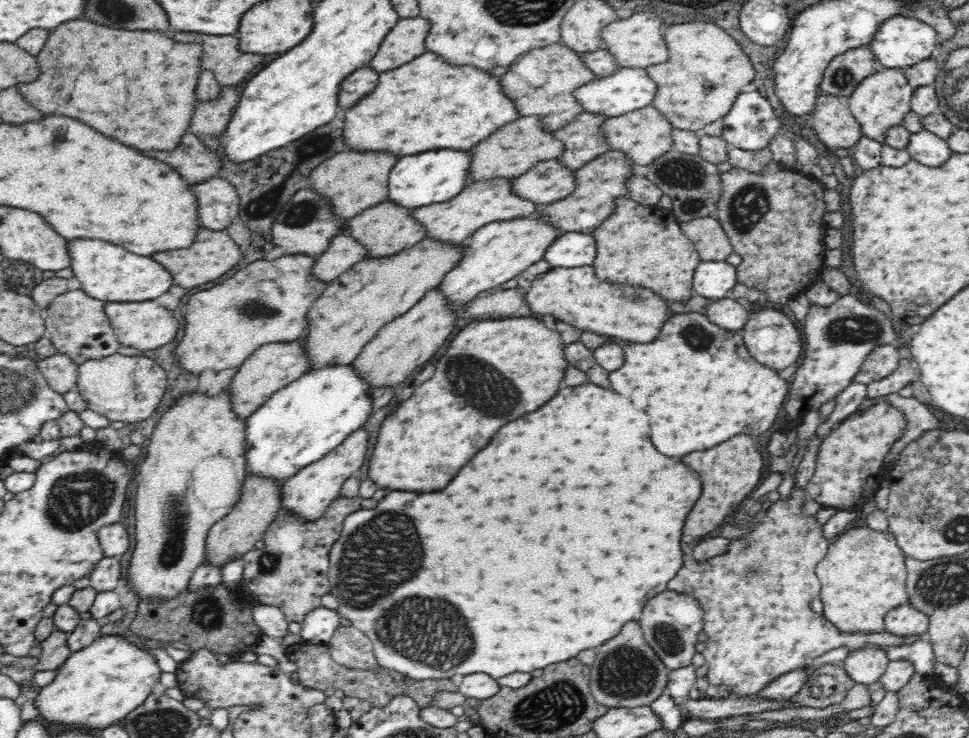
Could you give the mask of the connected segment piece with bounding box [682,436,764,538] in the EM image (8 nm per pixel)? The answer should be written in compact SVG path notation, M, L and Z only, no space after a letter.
M734 436L728 442L722 442L706 452L692 452L682 456L682 462L690 468L694 468L702 478L702 498L692 508L690 516L684 524L684 534L700 538L714 532L718 526L729 521L740 508L742 502L746 502L748 494L756 490L760 478L762 478L762 454L758 450L758 444L750 436Z

